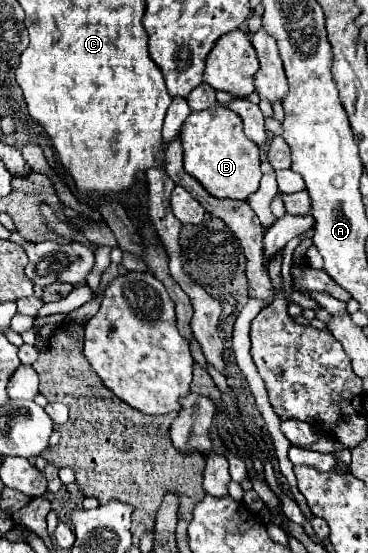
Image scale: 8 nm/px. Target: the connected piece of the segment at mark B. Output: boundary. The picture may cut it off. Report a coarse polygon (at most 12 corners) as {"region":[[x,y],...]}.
{"region":[[216,103],[180,129],[184,169],[214,197],[248,199],[260,149]]}

